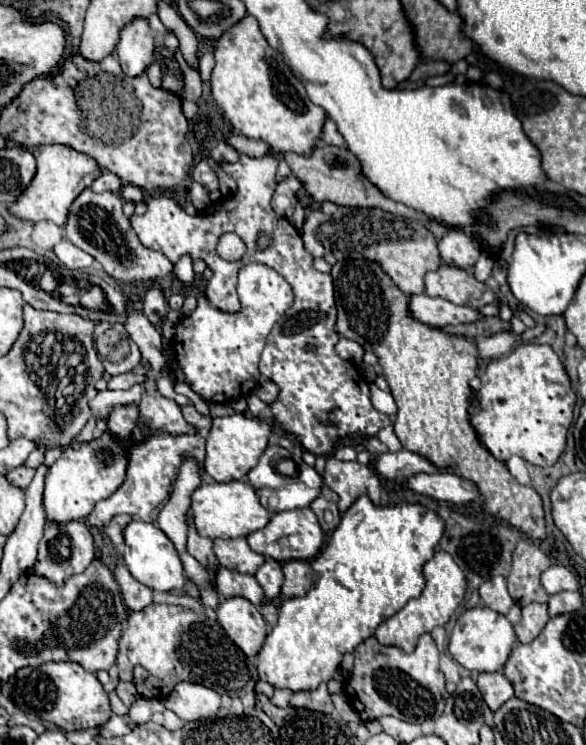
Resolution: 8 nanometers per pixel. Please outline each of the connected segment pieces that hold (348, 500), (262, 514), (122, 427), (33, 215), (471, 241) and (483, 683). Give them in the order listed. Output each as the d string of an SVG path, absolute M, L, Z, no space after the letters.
M330 456L324 468L324 482L338 494L340 512L348 510L360 494L368 494L372 502L380 502L380 480L370 466L342 462Z
M246 480L208 482L194 490L192 512L196 530L208 538L240 538L248 536L270 522L270 512L260 504L260 496Z
M132 406L132 410L116 410L116 414L112 414L112 418L108 420L108 428L112 430L112 434L116 434L116 438L126 438L132 432L138 416L138 406Z
M48 144L40 146L40 156L38 156L38 172L28 190L20 196L20 200L10 208L10 212L18 218L24 220L52 220L58 226L66 224L68 218L68 208L74 202L74 198L88 188L98 176L100 176L100 166L94 158L62 144Z
M448 230L444 238L438 242L438 248L446 264L452 264L464 270L470 270L476 264L478 256L482 254L476 238L468 238L466 234L460 234L458 230Z
M482 672L478 676L478 686L484 696L484 702L492 712L496 712L506 700L514 696L512 684L502 672Z

